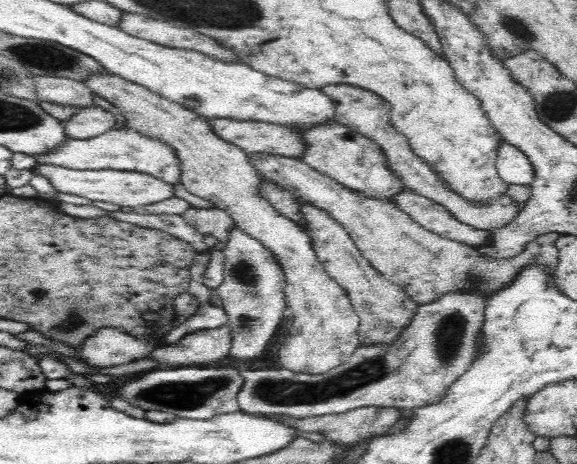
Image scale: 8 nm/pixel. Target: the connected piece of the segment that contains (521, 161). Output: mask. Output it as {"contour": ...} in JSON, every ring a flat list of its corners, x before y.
{"contour":[[506,142,497,147,497,172,512,185,531,185,534,179,534,166,528,156]]}

